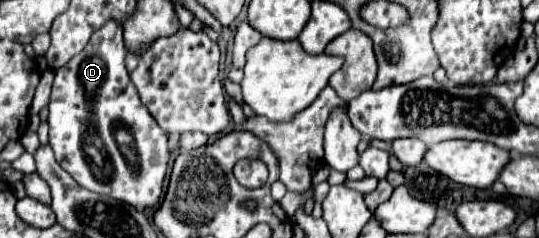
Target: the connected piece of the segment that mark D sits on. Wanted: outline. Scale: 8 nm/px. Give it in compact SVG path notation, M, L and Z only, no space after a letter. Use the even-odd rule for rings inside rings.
M109 22L91 36L91 42L83 52L55 72L49 100L49 146L53 148L61 168L81 186L143 210L161 200L163 178L169 162L169 144L167 134L155 126L155 120L139 102L139 94L125 68L125 54L123 30L121 26L115 26L115 22Z

